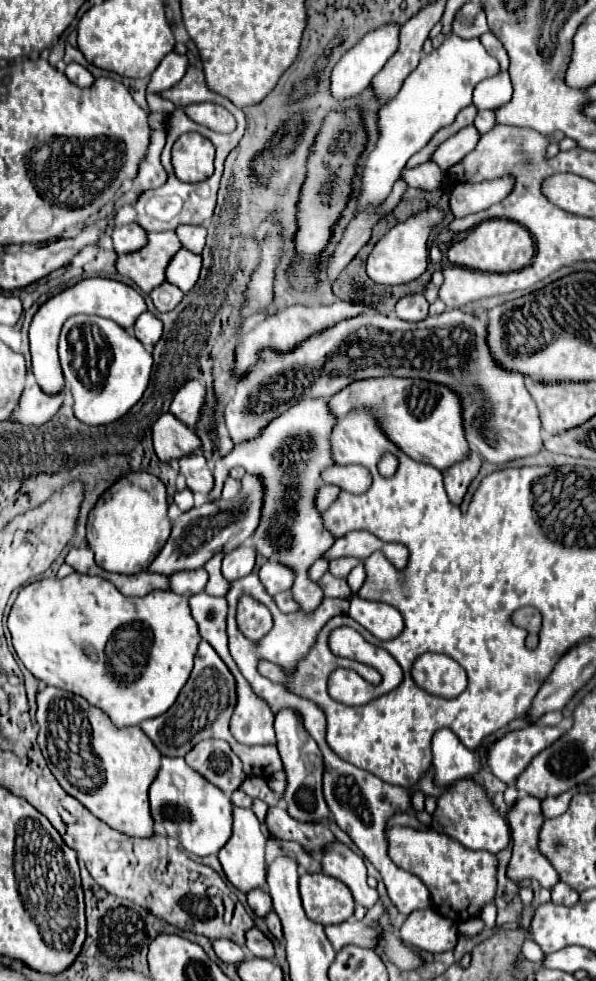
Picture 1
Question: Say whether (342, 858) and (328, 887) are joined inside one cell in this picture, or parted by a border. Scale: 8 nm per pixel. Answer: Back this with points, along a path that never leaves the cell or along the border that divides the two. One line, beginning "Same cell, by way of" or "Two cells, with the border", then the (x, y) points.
Two cells, with the border (323, 872), (328, 874), (328, 876), (341, 880), (348, 886), (352, 891), (355, 905)

